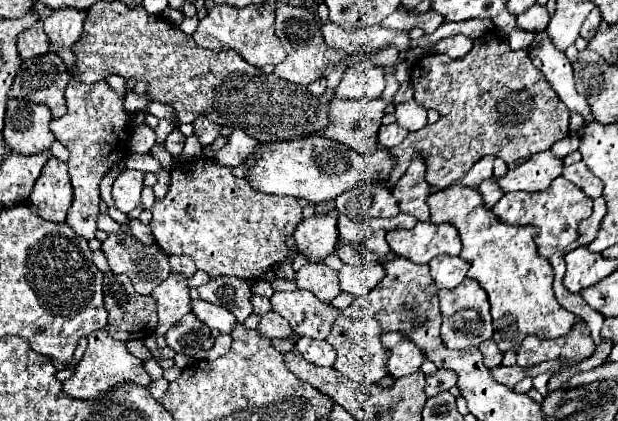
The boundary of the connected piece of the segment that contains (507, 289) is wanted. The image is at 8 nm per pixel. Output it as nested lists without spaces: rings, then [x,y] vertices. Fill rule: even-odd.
[[[450,186],[446,190],[438,190],[436,194],[428,196],[430,206],[430,222],[452,224],[462,238],[462,252],[460,256],[470,262],[468,276],[474,278],[488,294],[490,306],[492,306],[492,318],[494,318],[494,340],[502,352],[516,352],[520,346],[520,340],[524,340],[526,334],[536,334],[540,338],[560,338],[566,336],[568,330],[574,326],[576,316],[564,310],[552,292],[552,266],[546,258],[542,258],[536,250],[534,238],[538,236],[538,228],[534,226],[510,226],[500,222],[492,210],[484,208],[484,200],[476,188],[470,186]]]

